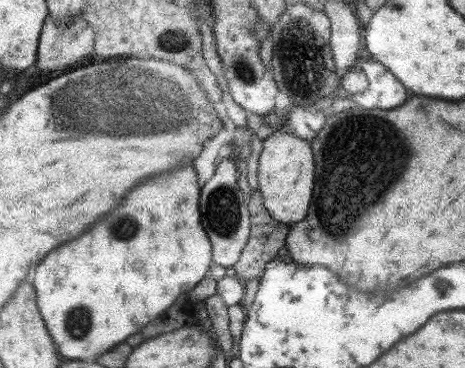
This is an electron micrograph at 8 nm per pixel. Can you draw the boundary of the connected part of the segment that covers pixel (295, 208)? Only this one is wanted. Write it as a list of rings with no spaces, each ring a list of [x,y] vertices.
[[[279,130],[263,140],[258,163],[258,184],[265,207],[274,219],[292,227],[304,220],[312,204],[312,186],[316,180],[316,156],[312,156],[312,142]]]

